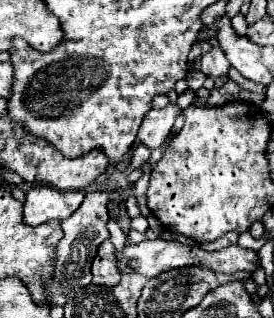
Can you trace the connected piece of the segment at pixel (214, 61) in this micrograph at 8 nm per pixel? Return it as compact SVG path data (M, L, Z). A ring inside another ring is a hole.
M212 48L208 54L202 56L200 72L204 76L210 76L210 78L220 78L220 76L226 76L230 72L230 62L224 56L222 48Z

